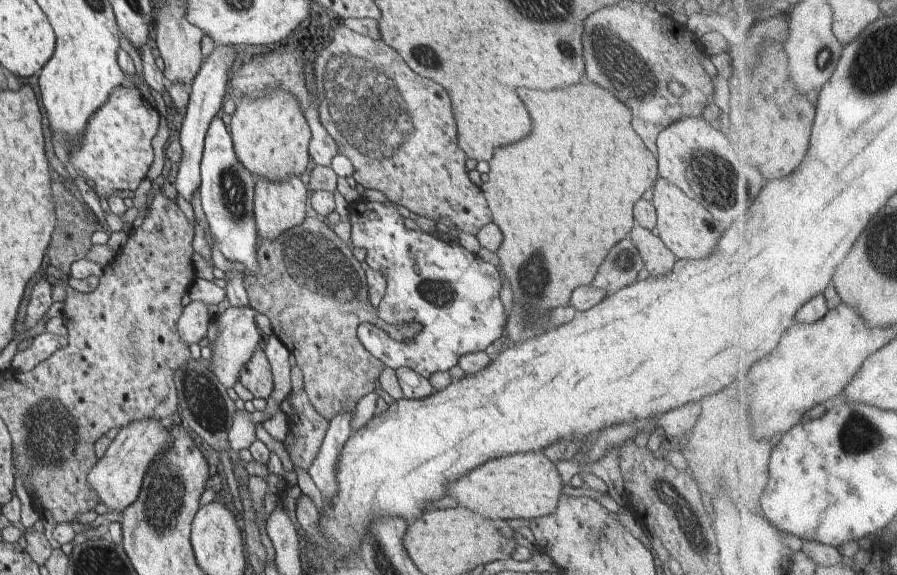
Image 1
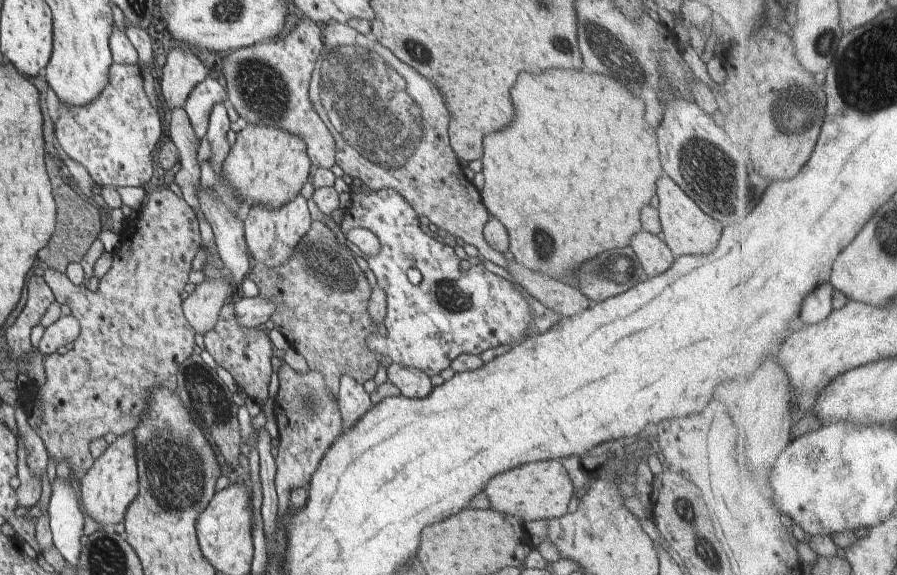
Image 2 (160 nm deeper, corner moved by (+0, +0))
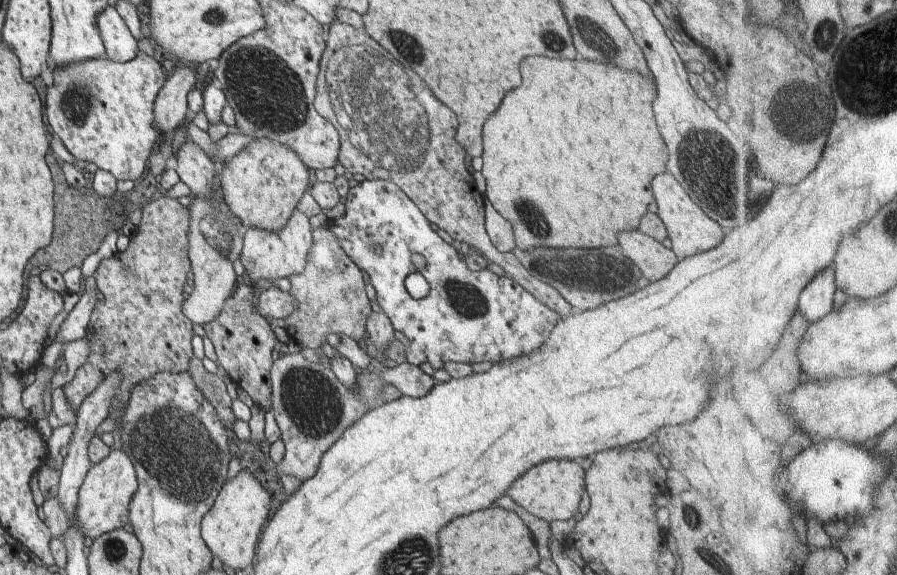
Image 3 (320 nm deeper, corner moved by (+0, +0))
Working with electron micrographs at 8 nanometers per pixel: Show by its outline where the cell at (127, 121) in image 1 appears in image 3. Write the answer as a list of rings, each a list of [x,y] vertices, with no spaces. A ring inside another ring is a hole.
[[[143,51],[137,52],[137,55],[125,63],[117,63],[108,56],[98,57],[95,59],[81,60],[77,63],[72,63],[66,65],[65,67],[52,67],[53,72],[53,84],[47,88],[47,99],[46,99],[46,118],[51,126],[49,131],[54,131],[62,140],[64,146],[67,148],[68,152],[77,158],[82,160],[82,162],[92,161],[98,168],[110,171],[112,175],[115,176],[116,180],[126,179],[126,180],[136,180],[144,174],[146,170],[146,162],[148,162],[151,156],[152,146],[156,144],[158,140],[159,130],[154,124],[154,103],[160,89],[164,86],[167,81],[167,76],[162,71],[161,62],[158,62],[154,56],[149,56]]]

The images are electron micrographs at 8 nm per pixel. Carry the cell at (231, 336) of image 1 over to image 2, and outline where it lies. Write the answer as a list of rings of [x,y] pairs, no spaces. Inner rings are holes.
[[[260,295],[256,297],[243,296],[235,304],[235,315],[244,329],[258,327],[265,323],[274,316],[275,310],[276,303]]]

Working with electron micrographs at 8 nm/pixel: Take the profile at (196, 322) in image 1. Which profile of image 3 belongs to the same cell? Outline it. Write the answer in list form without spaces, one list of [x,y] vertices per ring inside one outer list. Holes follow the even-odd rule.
[[[190,196],[191,203],[187,206],[191,221],[189,224],[188,240],[189,240],[189,259],[191,262],[191,269],[194,273],[194,287],[193,292],[189,294],[189,298],[184,300],[183,313],[196,324],[206,326],[220,311],[225,303],[225,300],[234,292],[239,278],[234,273],[234,261],[241,256],[243,249],[243,236],[245,235],[244,228],[236,228],[232,224],[230,227],[230,234],[234,234],[234,246],[228,244],[228,252],[220,252],[218,248],[212,248],[206,238],[202,238],[202,232],[198,228],[200,218],[205,214],[211,212],[211,204],[206,199],[200,197]]]

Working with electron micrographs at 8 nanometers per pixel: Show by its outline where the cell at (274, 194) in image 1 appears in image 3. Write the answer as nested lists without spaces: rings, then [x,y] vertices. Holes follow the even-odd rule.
[[[298,209],[287,220],[286,226],[278,232],[244,229],[243,249],[239,259],[252,282],[256,284],[261,281],[278,280],[278,278],[290,279],[302,273],[306,268],[307,258],[313,247],[313,229],[309,218]]]

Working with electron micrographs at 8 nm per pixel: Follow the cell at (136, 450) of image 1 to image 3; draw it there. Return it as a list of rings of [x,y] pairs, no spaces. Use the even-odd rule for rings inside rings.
[[[122,448],[111,452],[104,460],[92,464],[78,491],[75,508],[75,516],[84,536],[90,536],[94,540],[114,529],[126,526],[129,522],[129,504],[138,485],[132,461]]]

